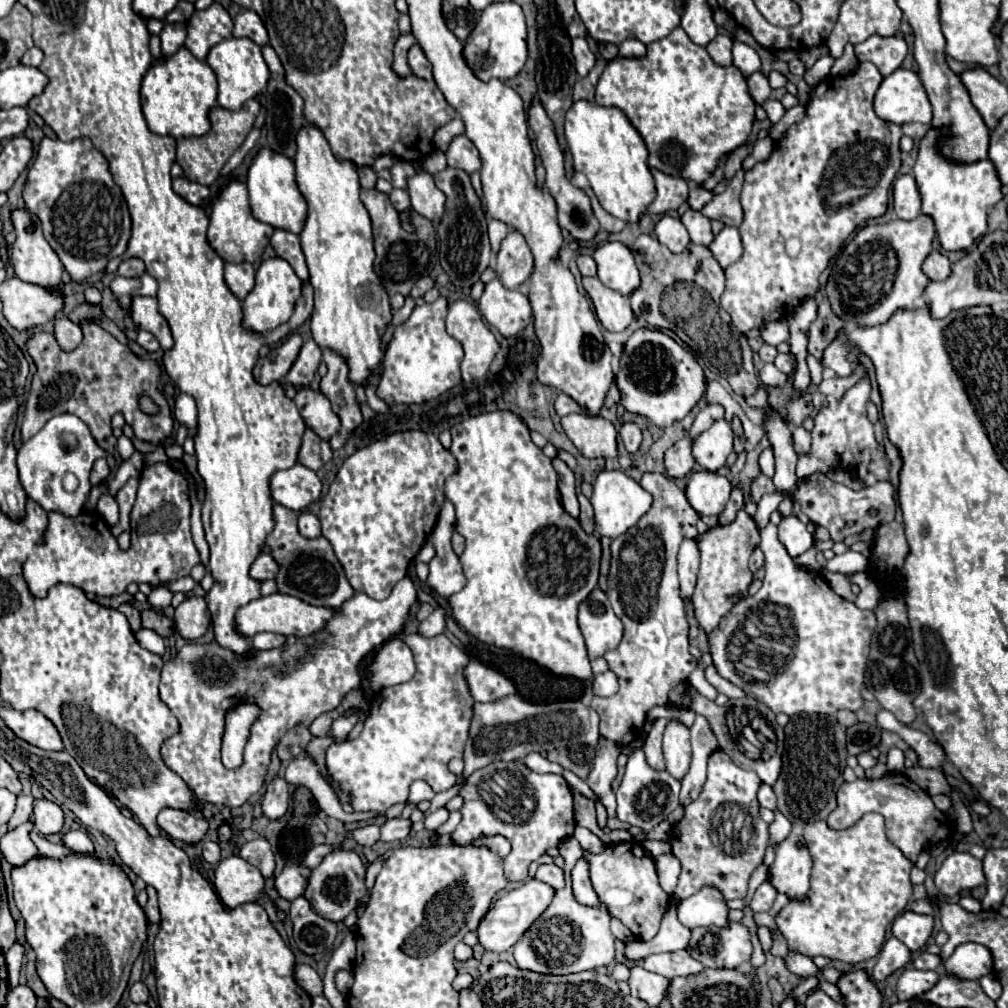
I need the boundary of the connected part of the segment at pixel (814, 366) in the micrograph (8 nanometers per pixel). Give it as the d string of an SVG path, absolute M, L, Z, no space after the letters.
M807 356L807 364L809 364L809 370L811 370L811 378L813 378L813 386L819 386L821 380L823 380L823 366L813 358L813 356Z

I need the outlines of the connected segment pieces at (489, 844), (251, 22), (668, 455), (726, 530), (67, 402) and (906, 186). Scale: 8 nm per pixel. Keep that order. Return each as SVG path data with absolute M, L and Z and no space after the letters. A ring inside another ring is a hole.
M495 834L495 836L481 836L477 840L471 840L467 846L485 846L491 852L495 852L499 858L507 858L507 854L511 852L511 844L505 836Z
M241 10L237 16L235 16L235 30L233 30L233 36L245 36L245 38L251 38L255 44L263 46L263 44L269 44L269 38L267 38L267 30L259 18L257 12L253 10Z
M683 438L675 442L665 452L665 468L671 478L685 478L695 466L695 458L691 454L691 440Z
M739 510L737 518L731 524L725 526L713 526L699 538L699 552L701 552L701 568L697 574L697 586L691 596L693 608L695 608L695 618L699 626L705 630L707 636L715 632L719 626L719 620L733 608L737 598L741 598L751 580L753 574L747 566L751 552L755 550L755 536L759 536L759 530L753 522L753 518L745 512Z
M81 324L83 328L83 342L79 344L79 348L75 348L73 352L63 352L55 340L53 334L49 332L37 332L31 340L29 340L29 354L35 360L37 372L33 376L33 384L31 384L31 392L25 404L25 422L21 426L21 434L23 440L29 440L31 436L35 436L53 416L57 414L73 414L77 418L81 418L91 434L95 436L95 440L103 440L111 434L111 418L115 412L121 412L127 420L127 424L133 426L135 436L147 442L161 442L167 436L171 436L173 430L173 416L171 416L171 408L167 404L167 400L163 398L163 394L157 390L157 382L161 376L161 370L155 362L151 360L141 360L137 358L129 346L121 344L117 338L113 338L109 332L105 332L99 324ZM141 396L149 396L155 404L157 404L157 414L147 414L139 408L139 400Z
M901 174L893 182L895 214L903 220L913 220L921 214L921 194L911 174Z

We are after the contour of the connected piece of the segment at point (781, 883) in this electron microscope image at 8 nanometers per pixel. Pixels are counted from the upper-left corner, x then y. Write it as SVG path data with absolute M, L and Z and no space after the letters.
M795 832L789 834L775 850L775 860L771 864L771 884L779 894L785 894L791 900L807 900L809 876L811 876L811 856L803 842L801 848L795 842L803 842Z

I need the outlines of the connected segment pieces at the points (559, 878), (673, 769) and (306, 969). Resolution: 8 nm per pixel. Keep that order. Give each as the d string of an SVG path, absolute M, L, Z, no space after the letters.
M545 864L545 866L541 866L541 868L537 870L535 878L541 880L541 882L547 882L547 884L553 886L555 890L561 890L561 888L565 886L565 874L563 874L563 870L561 870L559 866L555 866L555 864Z
M669 722L663 734L663 754L667 760L667 772L677 780L687 774L687 764L691 762L691 744L689 728L681 722Z
M297 964L295 966L295 980L311 996L317 996L317 994L323 992L323 984L321 984L319 974L311 966L307 966L307 964Z

